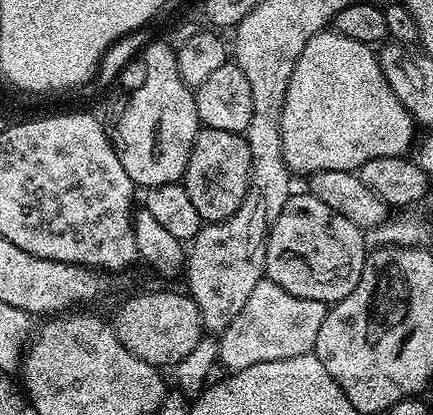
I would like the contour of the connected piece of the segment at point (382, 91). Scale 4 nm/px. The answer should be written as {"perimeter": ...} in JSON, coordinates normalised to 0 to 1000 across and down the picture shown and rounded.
{"perimeter":[[[755,67],[702,106],[702,125],[679,149],[674,183],[656,231],[656,270],[647,289],[651,373],[672,422],[714,424],[751,410],[827,412],[850,386],[871,381],[926,381],[938,359],[954,354],[961,296],[952,277],[915,241],[915,222],[887,193],[887,173],[873,152],[861,108],[785,87]]]}

